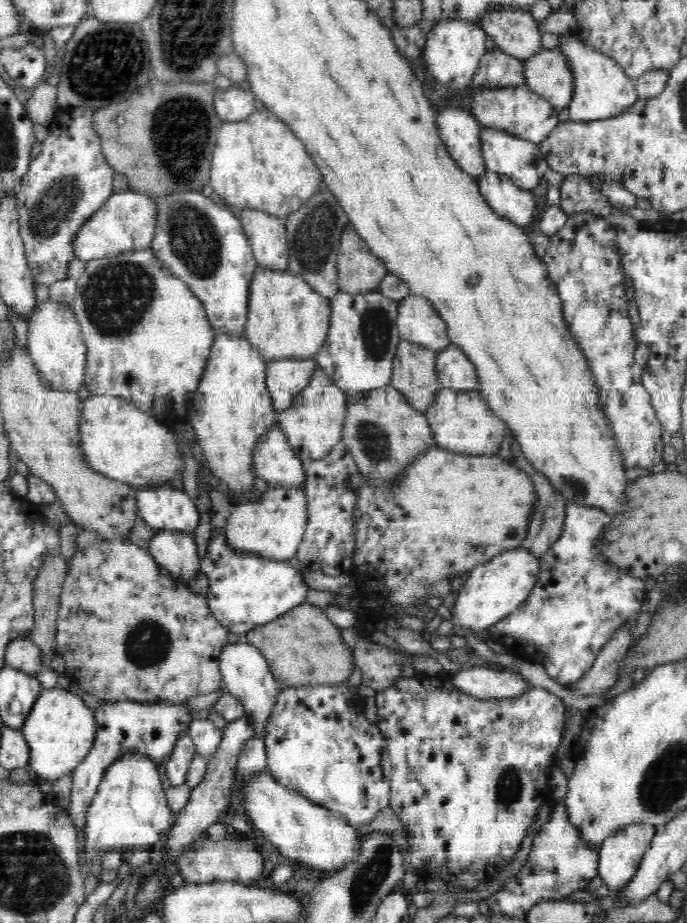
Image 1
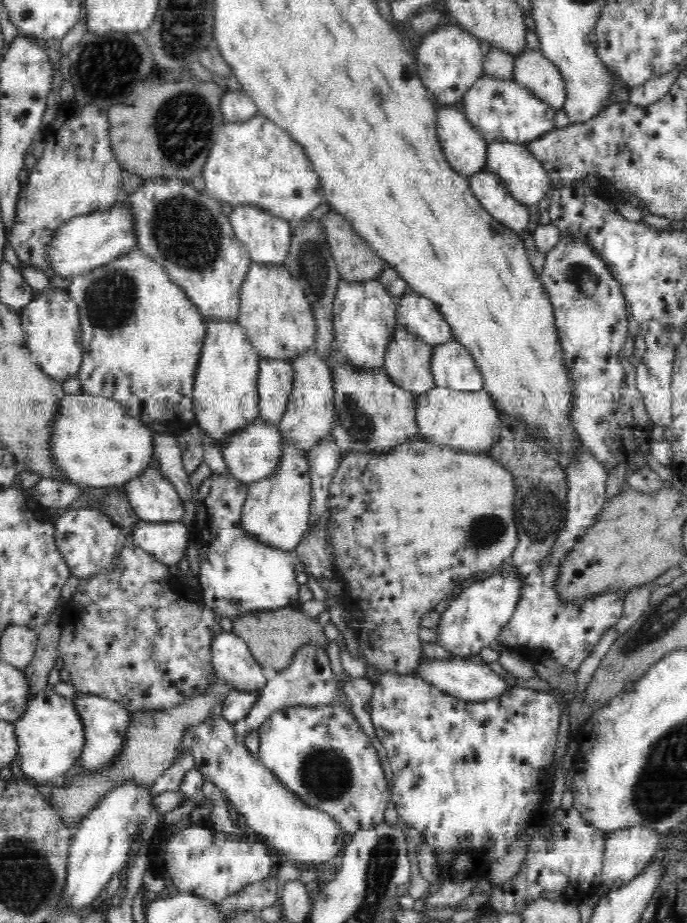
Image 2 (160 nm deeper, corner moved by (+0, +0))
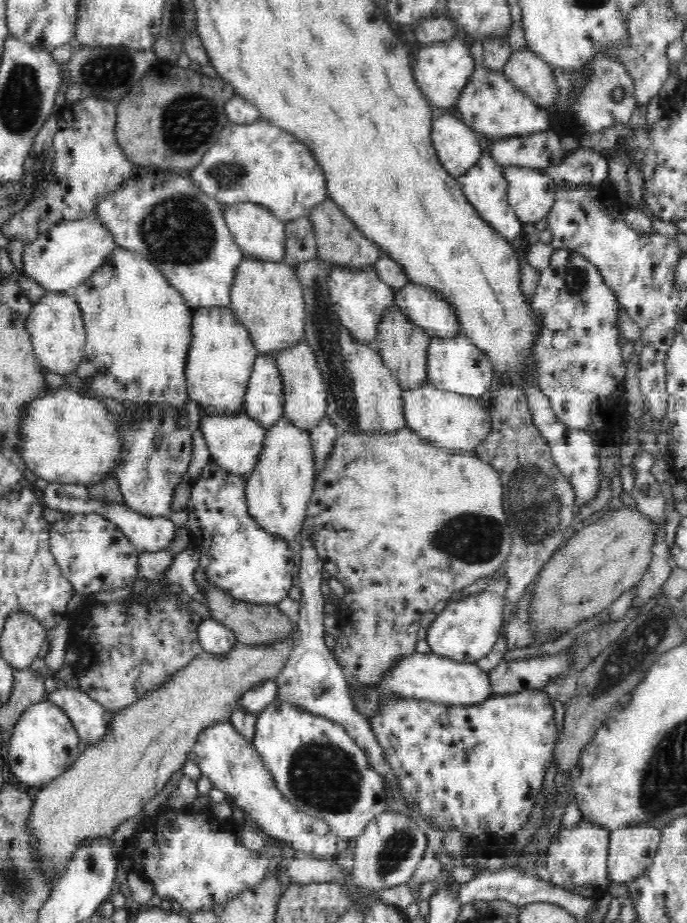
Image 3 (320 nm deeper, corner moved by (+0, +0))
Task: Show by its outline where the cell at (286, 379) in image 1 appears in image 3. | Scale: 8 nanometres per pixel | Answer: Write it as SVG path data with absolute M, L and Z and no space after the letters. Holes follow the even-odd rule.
M259 354L245 394L244 413L266 429L283 418L285 391L281 371L273 356Z

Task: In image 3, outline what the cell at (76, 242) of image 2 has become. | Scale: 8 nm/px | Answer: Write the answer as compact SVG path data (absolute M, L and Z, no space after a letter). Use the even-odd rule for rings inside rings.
M91 216L80 220L66 220L26 245L20 264L24 276L32 278L47 291L69 292L90 280L109 261L116 248L117 240L113 232L101 222L101 218Z

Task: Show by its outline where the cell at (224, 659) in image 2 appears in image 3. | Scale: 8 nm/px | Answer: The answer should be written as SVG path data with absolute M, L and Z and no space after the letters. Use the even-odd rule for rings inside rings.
M212 618L202 619L197 635L203 650L214 656L226 656L238 644L234 631Z

